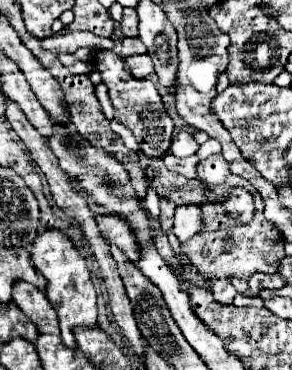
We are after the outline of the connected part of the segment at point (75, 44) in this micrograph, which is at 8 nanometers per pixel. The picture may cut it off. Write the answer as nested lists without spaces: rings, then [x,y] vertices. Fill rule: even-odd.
[[[66,31],[66,33],[58,33],[56,37],[44,39],[42,47],[46,47],[48,51],[58,55],[58,53],[64,53],[64,51],[74,53],[76,49],[82,47],[112,50],[114,41],[112,39],[102,39],[98,35],[92,35],[90,31]]]

